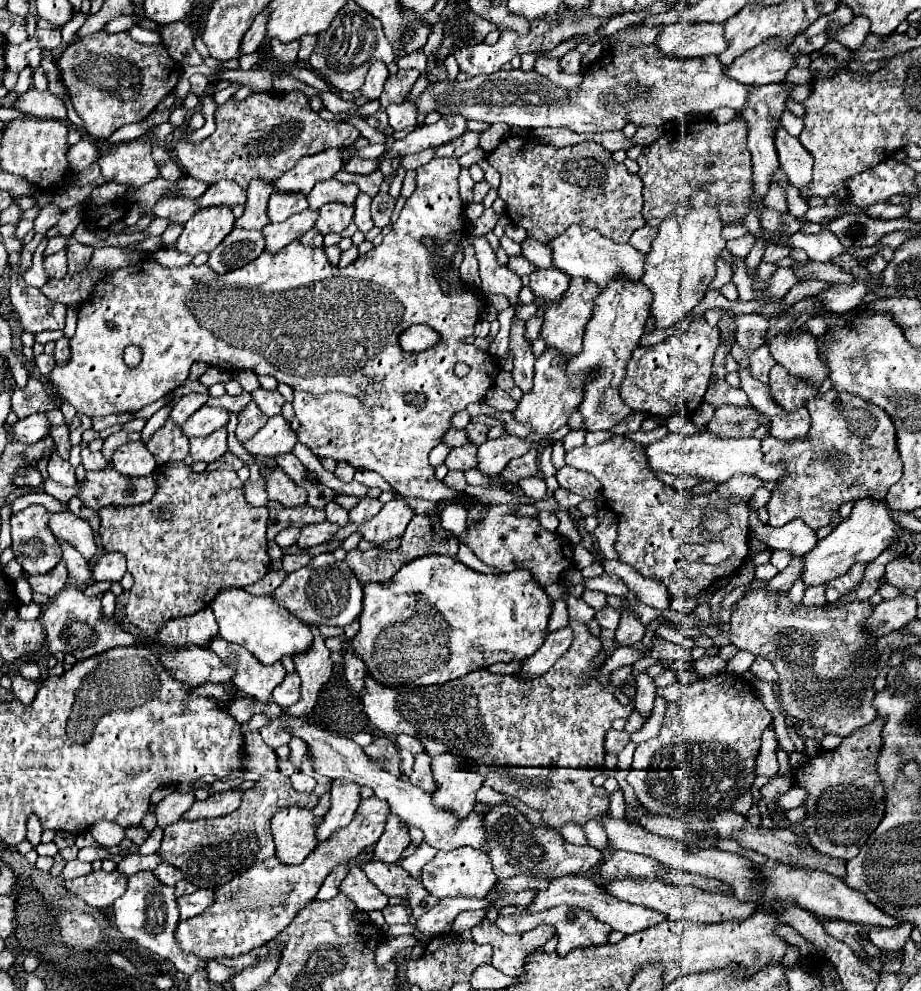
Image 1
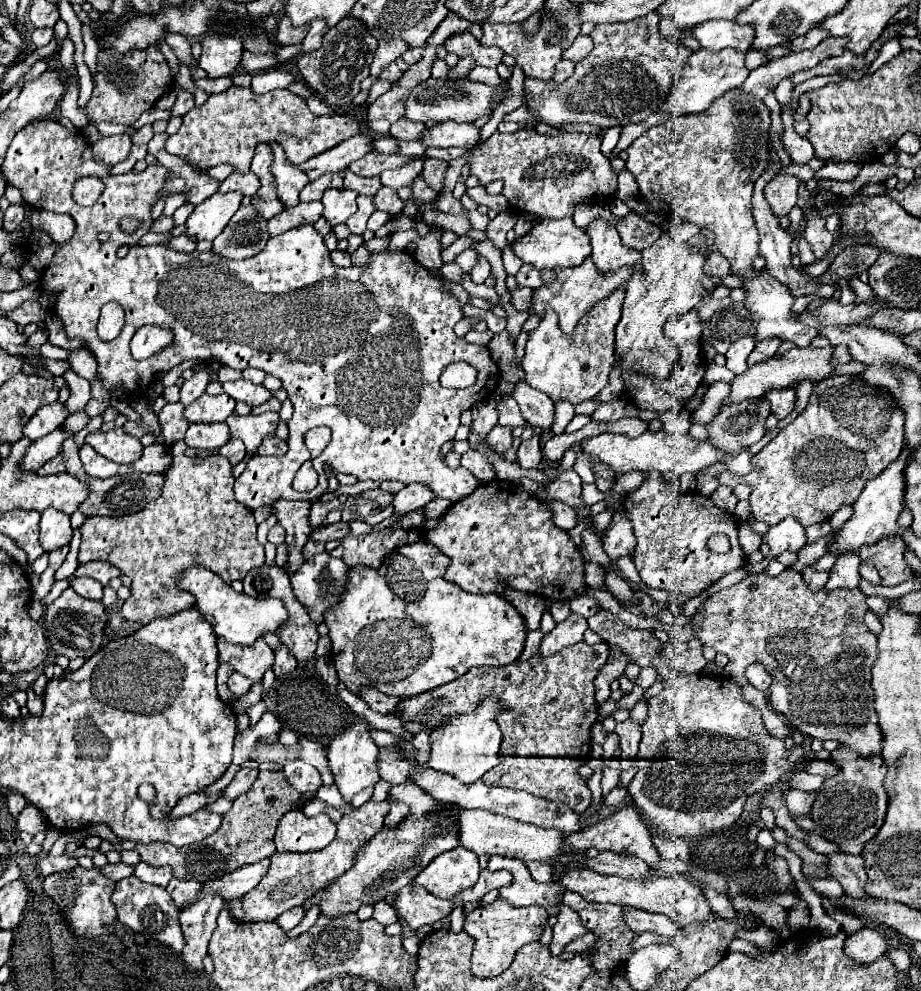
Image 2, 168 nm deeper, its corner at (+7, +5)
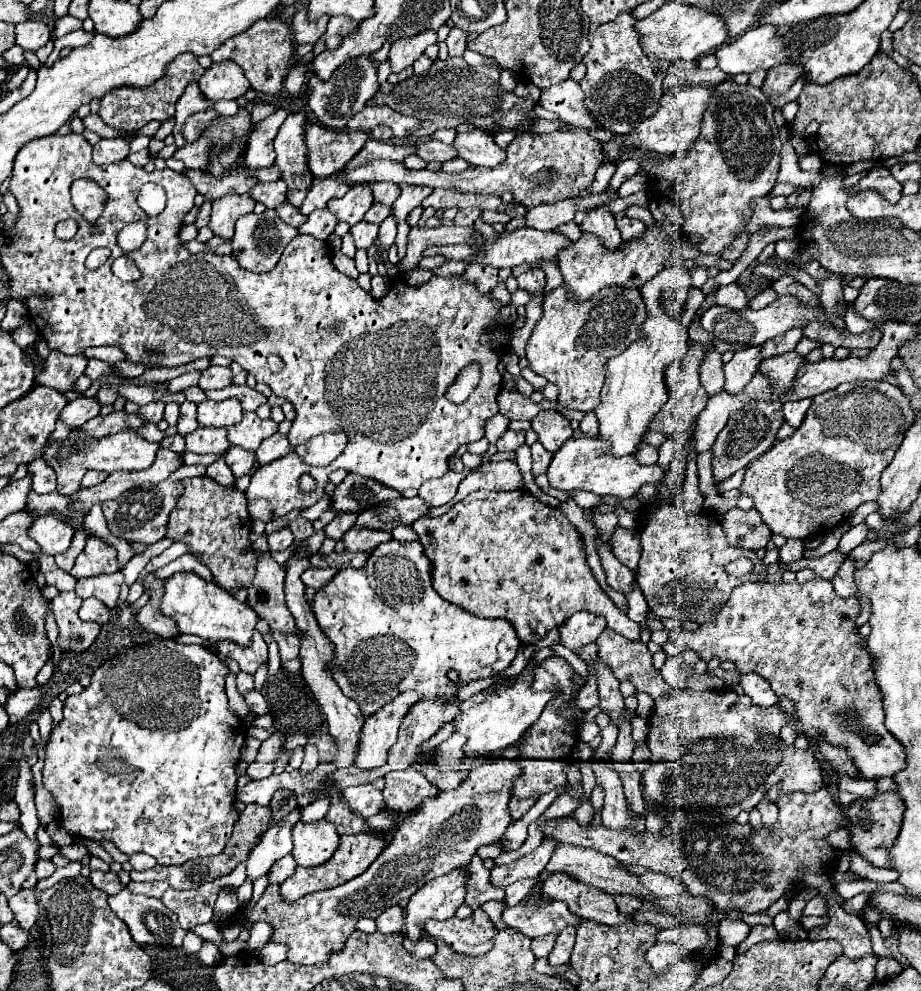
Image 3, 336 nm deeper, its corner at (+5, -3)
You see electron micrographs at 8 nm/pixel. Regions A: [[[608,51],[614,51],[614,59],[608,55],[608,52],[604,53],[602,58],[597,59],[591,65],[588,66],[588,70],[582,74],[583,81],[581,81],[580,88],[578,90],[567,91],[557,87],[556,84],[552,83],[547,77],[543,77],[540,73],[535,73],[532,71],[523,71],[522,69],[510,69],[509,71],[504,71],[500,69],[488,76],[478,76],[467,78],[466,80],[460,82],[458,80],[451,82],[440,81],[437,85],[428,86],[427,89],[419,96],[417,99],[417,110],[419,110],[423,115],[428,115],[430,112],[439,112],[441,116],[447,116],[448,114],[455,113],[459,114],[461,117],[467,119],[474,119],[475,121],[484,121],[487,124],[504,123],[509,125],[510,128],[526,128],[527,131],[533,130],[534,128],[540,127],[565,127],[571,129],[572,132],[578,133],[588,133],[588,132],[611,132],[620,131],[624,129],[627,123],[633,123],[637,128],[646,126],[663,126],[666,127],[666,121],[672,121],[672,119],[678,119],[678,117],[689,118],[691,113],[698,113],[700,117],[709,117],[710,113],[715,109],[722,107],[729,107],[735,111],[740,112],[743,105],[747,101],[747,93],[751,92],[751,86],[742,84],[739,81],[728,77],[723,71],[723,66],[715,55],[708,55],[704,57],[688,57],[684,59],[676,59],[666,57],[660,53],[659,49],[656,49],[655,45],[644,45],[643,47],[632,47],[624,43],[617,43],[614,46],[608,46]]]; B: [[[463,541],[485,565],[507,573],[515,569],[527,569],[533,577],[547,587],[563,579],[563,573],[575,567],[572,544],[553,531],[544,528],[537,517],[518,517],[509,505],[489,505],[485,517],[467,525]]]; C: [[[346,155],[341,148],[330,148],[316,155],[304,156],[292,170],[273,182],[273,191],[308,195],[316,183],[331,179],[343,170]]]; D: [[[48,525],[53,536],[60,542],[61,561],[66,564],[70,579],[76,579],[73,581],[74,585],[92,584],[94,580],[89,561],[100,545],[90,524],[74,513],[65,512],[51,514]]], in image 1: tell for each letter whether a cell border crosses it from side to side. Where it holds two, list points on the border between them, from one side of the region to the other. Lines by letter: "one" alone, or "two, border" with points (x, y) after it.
A: one
B: one
C: one
D: two, border (59, 540), (70, 543), (88, 561)

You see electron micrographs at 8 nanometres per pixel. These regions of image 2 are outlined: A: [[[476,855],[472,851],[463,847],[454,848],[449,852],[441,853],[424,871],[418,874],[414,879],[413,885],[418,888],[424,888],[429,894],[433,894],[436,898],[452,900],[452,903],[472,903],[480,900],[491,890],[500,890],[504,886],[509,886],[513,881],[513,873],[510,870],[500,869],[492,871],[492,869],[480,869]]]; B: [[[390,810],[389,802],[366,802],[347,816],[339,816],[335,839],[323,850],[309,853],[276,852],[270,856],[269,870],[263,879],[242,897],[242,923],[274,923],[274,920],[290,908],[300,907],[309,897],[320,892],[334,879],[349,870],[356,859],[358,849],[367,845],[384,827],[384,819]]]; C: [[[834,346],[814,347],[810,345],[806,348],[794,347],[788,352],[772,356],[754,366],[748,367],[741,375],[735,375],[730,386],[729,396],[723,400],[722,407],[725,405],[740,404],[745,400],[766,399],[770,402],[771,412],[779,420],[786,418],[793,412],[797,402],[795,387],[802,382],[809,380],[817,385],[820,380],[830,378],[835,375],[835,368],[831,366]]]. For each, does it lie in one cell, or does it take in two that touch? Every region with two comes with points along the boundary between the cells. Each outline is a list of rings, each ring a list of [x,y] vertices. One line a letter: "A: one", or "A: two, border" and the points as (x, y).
A: two, border (480, 869), (476, 881), (470, 887), (458, 892), (452, 899)
B: one
C: two, border (794, 388), (782, 387), (771, 389), (764, 398)

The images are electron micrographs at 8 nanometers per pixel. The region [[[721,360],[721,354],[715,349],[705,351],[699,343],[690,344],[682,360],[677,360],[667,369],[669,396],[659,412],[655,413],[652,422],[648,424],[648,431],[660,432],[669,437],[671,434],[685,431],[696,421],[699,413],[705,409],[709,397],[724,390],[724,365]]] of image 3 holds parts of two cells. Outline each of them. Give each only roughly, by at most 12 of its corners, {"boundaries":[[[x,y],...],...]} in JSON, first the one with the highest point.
{"boundaries":[[[690,344],[668,367],[669,396],[648,431],[681,433],[705,409],[705,350]],[[715,349],[704,353],[700,382],[709,397],[724,390],[724,365]]]}

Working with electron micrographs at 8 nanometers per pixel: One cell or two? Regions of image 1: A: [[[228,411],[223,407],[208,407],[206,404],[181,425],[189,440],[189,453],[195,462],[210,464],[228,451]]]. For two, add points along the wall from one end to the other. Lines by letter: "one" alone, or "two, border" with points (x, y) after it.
A: two, border (225, 428), (222, 426), (206, 436), (188, 439)

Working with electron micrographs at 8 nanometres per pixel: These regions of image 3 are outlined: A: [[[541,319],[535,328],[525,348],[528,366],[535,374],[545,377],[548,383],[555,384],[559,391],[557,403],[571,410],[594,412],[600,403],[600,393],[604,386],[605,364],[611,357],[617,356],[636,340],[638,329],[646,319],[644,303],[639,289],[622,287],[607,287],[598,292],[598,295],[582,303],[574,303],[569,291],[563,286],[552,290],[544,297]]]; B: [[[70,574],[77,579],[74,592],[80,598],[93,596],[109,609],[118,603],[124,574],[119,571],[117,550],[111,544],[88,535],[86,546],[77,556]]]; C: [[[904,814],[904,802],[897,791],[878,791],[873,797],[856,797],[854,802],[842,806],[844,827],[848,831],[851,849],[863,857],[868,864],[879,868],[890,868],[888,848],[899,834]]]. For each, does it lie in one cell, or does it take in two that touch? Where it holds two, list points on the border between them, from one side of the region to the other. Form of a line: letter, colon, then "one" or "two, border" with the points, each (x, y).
A: one
B: two, border (118, 571), (98, 573), (77, 579)
C: one

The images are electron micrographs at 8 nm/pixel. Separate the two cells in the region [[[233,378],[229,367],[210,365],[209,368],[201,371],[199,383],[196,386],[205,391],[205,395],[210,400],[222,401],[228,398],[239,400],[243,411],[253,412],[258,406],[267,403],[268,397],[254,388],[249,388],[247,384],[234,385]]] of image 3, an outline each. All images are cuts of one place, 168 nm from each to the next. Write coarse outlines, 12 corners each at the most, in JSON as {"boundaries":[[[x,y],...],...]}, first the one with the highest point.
{"boundaries":[[[210,365],[201,371],[196,386],[221,390],[233,378],[229,367]],[[247,384],[205,391],[210,400],[239,400],[243,411],[257,410],[268,397]]]}

